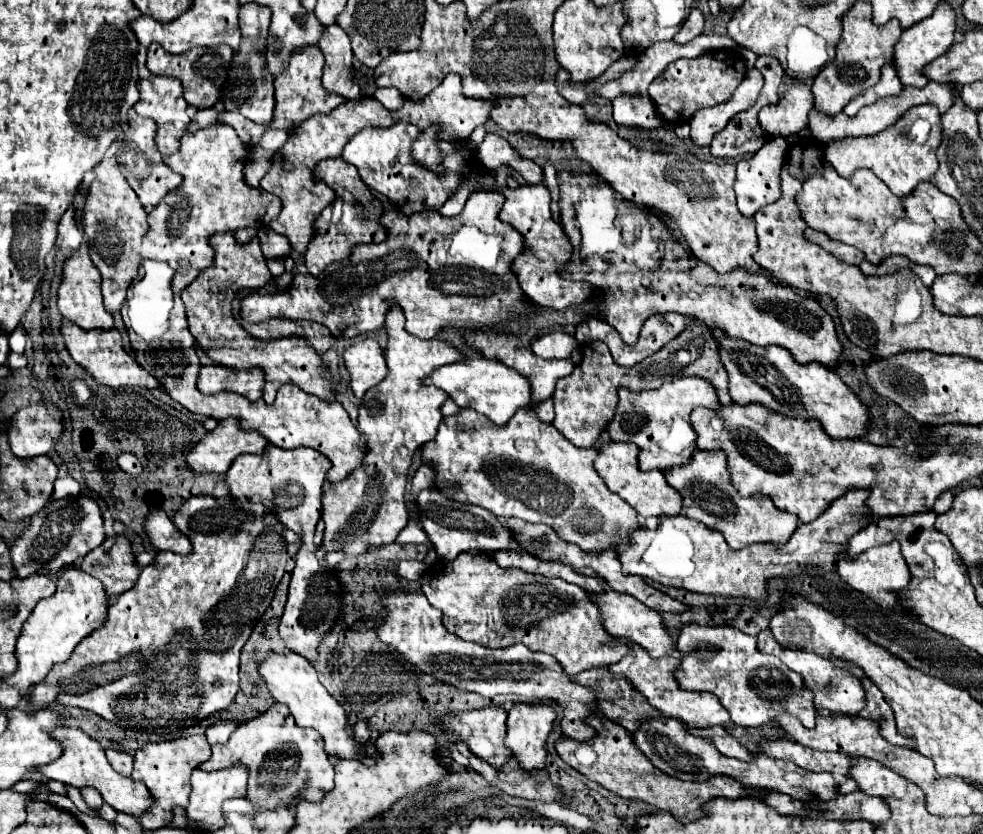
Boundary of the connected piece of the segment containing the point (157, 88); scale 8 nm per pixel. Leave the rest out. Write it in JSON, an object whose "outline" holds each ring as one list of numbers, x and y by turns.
{"outline":[[150,74,148,78,140,78,138,82,138,90,140,90,140,100,134,106,136,112,144,118,152,118,158,124,158,134,156,134,156,146,160,148,160,152,164,156,176,154,176,150,180,150,180,138,184,136,184,132,188,132,188,114,186,108,188,104,184,102,182,96,182,86,176,78,170,76,154,76]]}

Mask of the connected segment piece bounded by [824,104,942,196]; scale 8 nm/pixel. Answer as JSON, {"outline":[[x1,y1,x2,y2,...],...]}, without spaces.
{"outline":[[932,104,912,106,898,118,894,126,876,134,876,136,858,136,858,138,840,138,832,140,824,146,824,156,828,164,842,174,842,178,850,178,856,170,868,168,888,184,888,188,896,196,910,196,920,182,932,180,938,170,936,148,940,146,940,112]]}

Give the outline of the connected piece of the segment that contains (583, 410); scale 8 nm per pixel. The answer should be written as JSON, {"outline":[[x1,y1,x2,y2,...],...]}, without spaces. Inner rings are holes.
{"outline":[[696,324,682,330,674,340,670,340,662,350,652,354,650,358,642,360,634,366,618,366,608,352,608,346,602,342,586,342,580,344,582,362,576,366,576,370,568,378,560,378,556,384,556,392,552,396,554,400,554,428,570,440,574,446,588,448,594,446,598,436,606,430,606,426,614,418,614,410,618,406,618,388,628,388,632,392,652,390,660,388,664,382,672,382,680,376,702,376,708,378,718,394,722,406,732,406,732,396,728,392,728,374,724,364,720,364,720,350,718,342,708,326]]}

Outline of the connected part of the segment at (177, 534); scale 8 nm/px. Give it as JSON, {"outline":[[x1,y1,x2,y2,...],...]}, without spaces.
{"outline":[[154,510,154,514,148,516,146,532,156,550,170,550,180,556,192,554,190,540,180,532,180,528,164,510]]}

